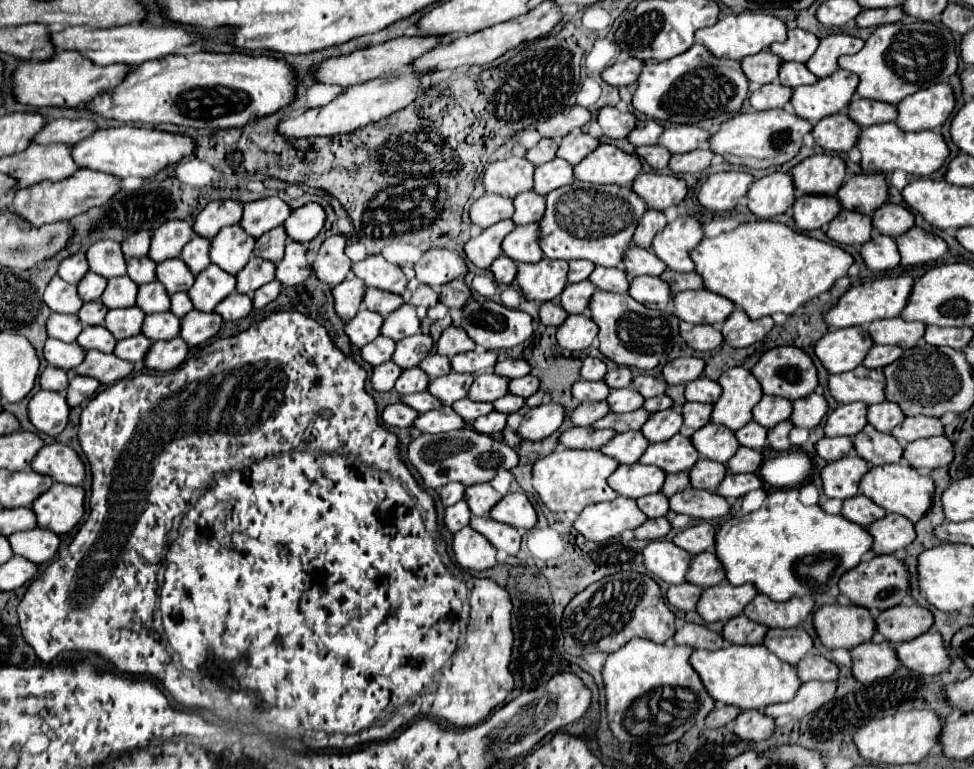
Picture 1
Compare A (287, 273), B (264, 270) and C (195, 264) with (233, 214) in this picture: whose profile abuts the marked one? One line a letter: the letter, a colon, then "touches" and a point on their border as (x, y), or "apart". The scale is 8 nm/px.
A: apart
B: apart
C: touches (203, 236)

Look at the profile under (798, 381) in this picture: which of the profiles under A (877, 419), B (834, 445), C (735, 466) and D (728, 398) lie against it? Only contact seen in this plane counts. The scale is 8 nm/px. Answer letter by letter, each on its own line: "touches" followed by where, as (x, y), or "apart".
A: apart
B: apart
C: apart
D: touches (757, 380)

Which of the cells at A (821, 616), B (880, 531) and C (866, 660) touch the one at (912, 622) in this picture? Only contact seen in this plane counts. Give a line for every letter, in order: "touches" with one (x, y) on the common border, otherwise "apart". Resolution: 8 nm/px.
A: touches (875, 626)
B: apart
C: touches (887, 640)

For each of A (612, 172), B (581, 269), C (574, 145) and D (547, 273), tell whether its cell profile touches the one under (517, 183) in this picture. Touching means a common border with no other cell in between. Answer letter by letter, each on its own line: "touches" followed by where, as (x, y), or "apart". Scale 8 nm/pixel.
A: apart
B: apart
C: apart
D: apart

